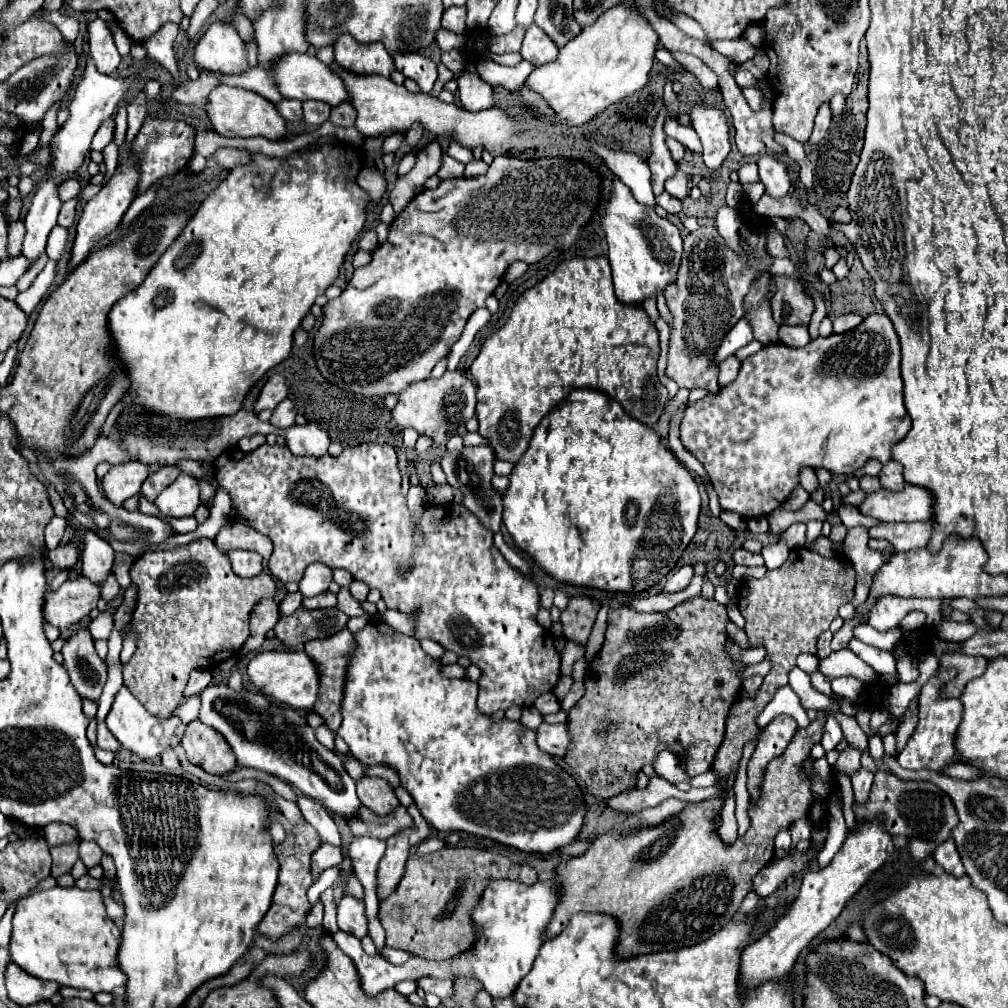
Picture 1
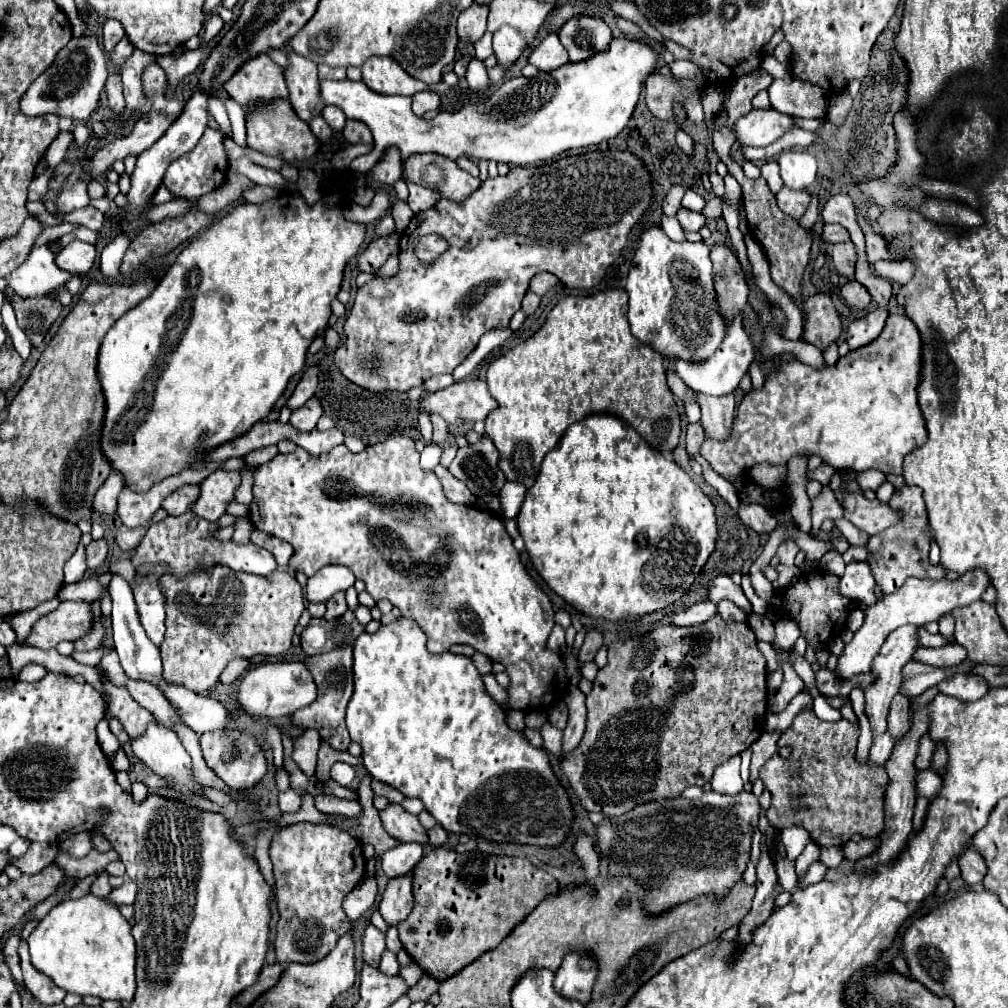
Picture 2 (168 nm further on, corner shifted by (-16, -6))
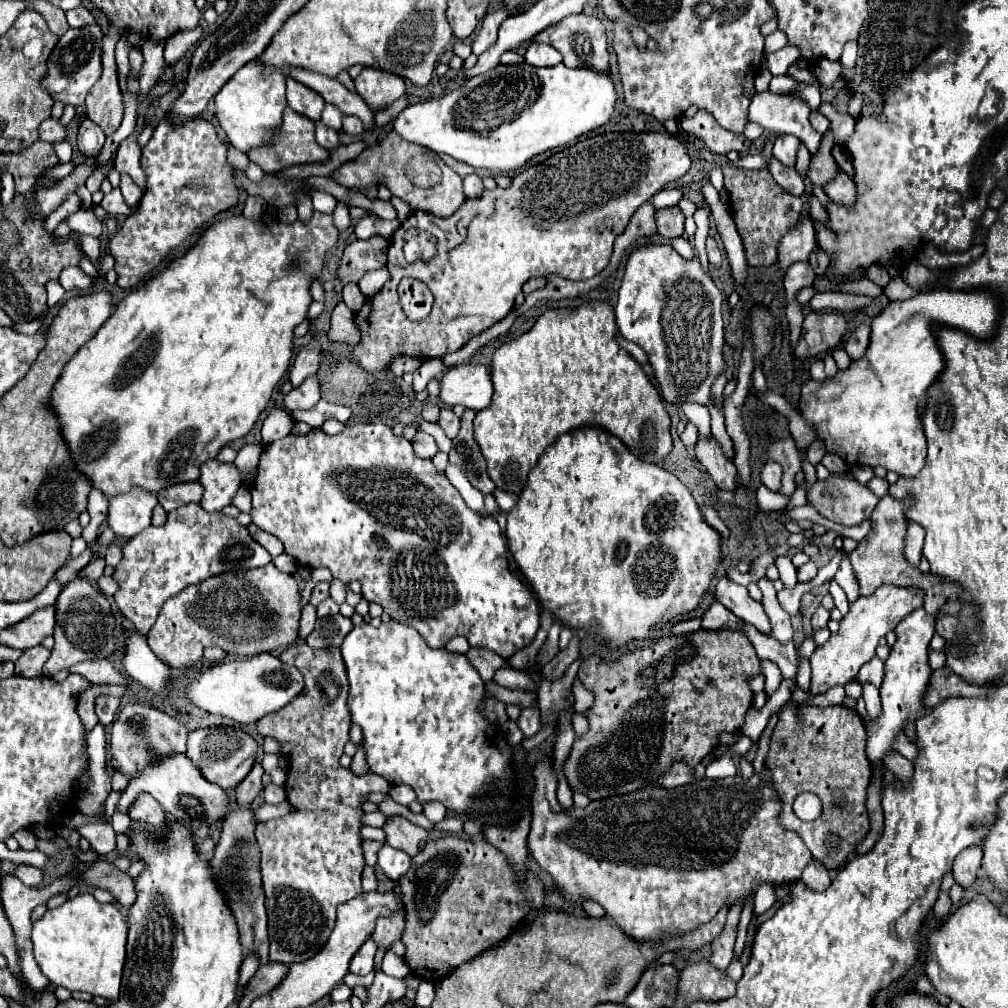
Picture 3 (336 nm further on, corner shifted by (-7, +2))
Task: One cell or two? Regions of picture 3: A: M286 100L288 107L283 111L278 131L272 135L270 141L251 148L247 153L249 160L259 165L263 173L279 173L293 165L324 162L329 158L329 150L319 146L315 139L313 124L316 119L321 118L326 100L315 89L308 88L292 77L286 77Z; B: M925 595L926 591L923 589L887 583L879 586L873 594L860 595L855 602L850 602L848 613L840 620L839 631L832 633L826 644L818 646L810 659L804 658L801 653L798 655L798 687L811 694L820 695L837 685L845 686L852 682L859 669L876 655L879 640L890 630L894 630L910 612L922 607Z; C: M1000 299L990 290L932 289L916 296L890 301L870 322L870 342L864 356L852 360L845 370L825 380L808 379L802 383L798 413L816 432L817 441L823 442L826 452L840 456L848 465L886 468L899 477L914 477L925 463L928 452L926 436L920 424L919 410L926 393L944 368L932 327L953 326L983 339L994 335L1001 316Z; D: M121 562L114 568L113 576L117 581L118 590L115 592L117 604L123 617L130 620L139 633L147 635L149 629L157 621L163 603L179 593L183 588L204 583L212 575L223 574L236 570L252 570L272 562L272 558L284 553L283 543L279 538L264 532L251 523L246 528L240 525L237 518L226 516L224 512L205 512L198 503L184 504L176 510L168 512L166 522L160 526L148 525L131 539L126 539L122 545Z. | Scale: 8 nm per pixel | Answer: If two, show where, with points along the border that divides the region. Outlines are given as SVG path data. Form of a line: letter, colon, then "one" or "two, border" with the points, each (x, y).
A: two, border (287, 107), (300, 113), (313, 121)
B: two, border (810, 659), (810, 675), (810, 691)
C: one
D: two, border (246, 528), (248, 533), (272, 557)

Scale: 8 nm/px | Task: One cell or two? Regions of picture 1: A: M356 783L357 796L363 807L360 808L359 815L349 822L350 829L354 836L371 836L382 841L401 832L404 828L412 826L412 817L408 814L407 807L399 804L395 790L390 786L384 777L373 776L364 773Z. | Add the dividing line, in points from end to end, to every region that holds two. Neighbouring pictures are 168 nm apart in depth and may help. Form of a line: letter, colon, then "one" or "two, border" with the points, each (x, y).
A: two, border (399, 805), (383, 815), (365, 806), (363, 807)

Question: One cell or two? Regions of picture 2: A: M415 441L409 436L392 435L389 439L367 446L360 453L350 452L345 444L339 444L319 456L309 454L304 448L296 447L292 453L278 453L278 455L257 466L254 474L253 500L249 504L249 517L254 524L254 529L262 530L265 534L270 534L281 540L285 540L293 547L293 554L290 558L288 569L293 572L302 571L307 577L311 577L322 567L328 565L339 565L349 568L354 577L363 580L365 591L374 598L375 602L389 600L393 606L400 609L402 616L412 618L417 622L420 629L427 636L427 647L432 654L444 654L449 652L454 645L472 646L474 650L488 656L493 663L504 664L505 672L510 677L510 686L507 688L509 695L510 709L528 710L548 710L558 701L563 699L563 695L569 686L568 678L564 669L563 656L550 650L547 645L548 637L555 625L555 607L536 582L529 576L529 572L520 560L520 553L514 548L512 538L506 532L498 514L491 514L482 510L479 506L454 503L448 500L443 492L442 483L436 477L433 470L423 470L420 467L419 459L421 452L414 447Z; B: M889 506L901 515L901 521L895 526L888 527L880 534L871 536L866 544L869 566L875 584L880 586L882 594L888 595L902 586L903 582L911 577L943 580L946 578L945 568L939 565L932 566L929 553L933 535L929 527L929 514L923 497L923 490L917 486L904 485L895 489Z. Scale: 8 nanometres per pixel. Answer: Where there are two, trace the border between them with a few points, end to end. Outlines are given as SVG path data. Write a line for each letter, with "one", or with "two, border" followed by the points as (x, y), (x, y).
A: one
B: one

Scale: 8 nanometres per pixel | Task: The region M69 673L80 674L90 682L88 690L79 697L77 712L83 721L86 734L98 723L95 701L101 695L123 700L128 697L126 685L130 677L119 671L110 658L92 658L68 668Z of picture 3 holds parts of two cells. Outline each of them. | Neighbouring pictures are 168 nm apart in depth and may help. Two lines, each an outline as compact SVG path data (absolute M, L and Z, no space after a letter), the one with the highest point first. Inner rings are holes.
M92 658L68 668L69 673L80 674L90 684L127 685L130 677L119 671L110 658Z
M90 684L88 690L85 690L79 697L77 712L81 721L83 721L86 734L92 730L98 723L98 717L95 711L95 701L101 695L110 695L123 700L128 697L126 685L111 684Z

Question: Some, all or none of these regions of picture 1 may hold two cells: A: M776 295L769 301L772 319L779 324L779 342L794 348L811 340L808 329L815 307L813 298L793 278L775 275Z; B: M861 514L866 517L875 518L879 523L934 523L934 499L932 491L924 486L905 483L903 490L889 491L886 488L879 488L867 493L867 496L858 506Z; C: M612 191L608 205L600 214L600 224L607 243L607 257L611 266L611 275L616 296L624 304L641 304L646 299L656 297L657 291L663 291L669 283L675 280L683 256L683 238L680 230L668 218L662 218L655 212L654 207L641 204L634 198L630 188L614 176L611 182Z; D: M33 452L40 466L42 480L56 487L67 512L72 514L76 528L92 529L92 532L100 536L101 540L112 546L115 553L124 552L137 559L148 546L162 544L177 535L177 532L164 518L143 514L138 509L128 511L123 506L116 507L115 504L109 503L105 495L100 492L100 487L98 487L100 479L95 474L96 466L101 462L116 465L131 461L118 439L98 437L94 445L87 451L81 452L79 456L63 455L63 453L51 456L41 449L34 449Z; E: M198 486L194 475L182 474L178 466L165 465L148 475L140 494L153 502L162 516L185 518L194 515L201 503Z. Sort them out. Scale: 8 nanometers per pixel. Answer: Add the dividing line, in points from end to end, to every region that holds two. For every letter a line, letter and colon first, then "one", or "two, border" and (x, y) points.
A: two, border (807, 325), (783, 324), (779, 327)
B: one
C: one
D: one
E: two, border (181, 473), (155, 498), (154, 502)

